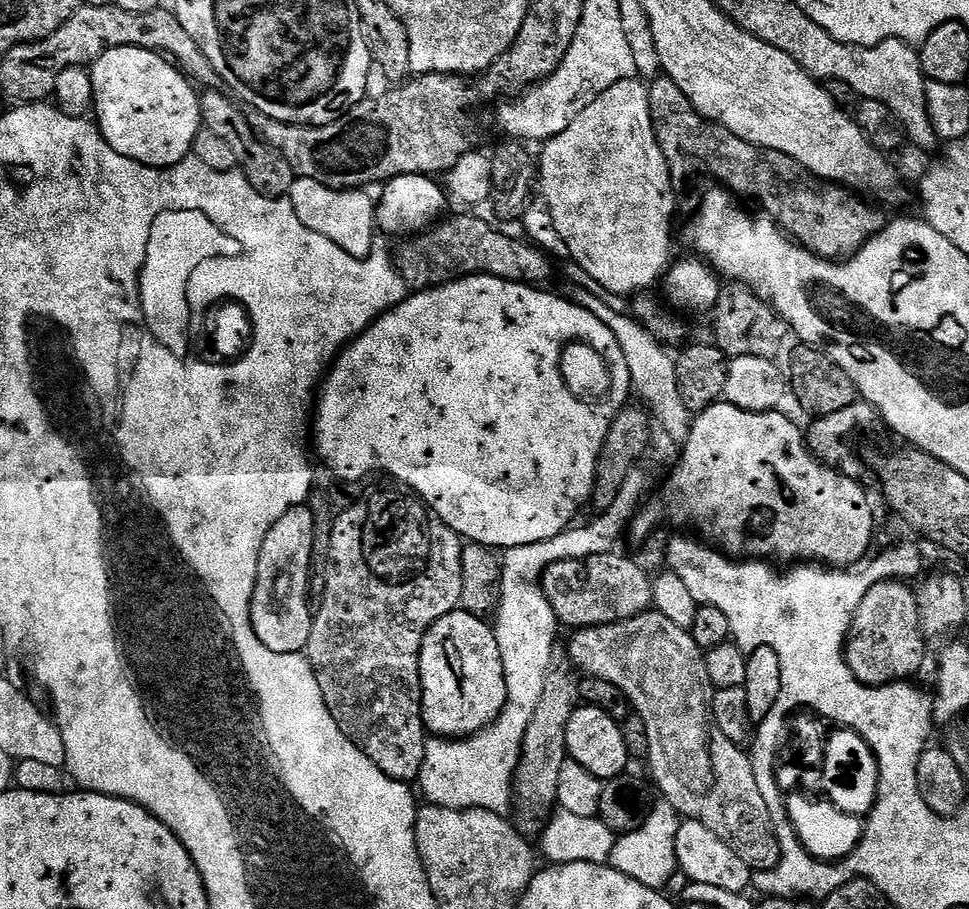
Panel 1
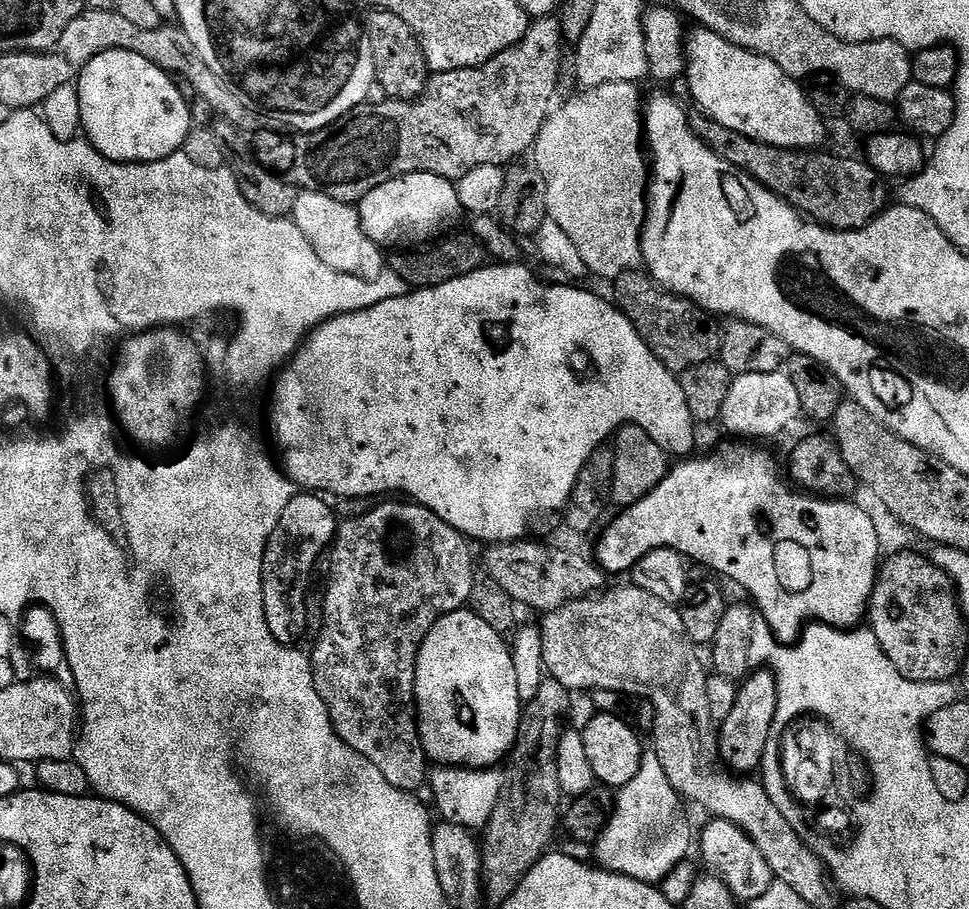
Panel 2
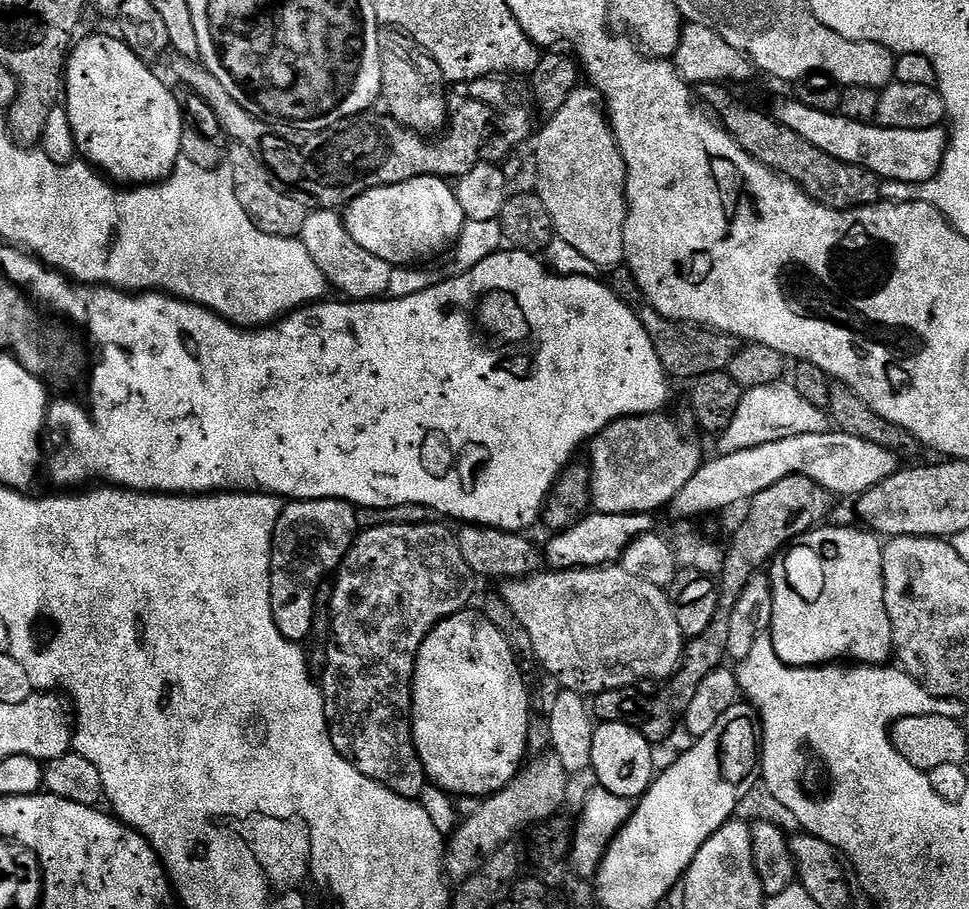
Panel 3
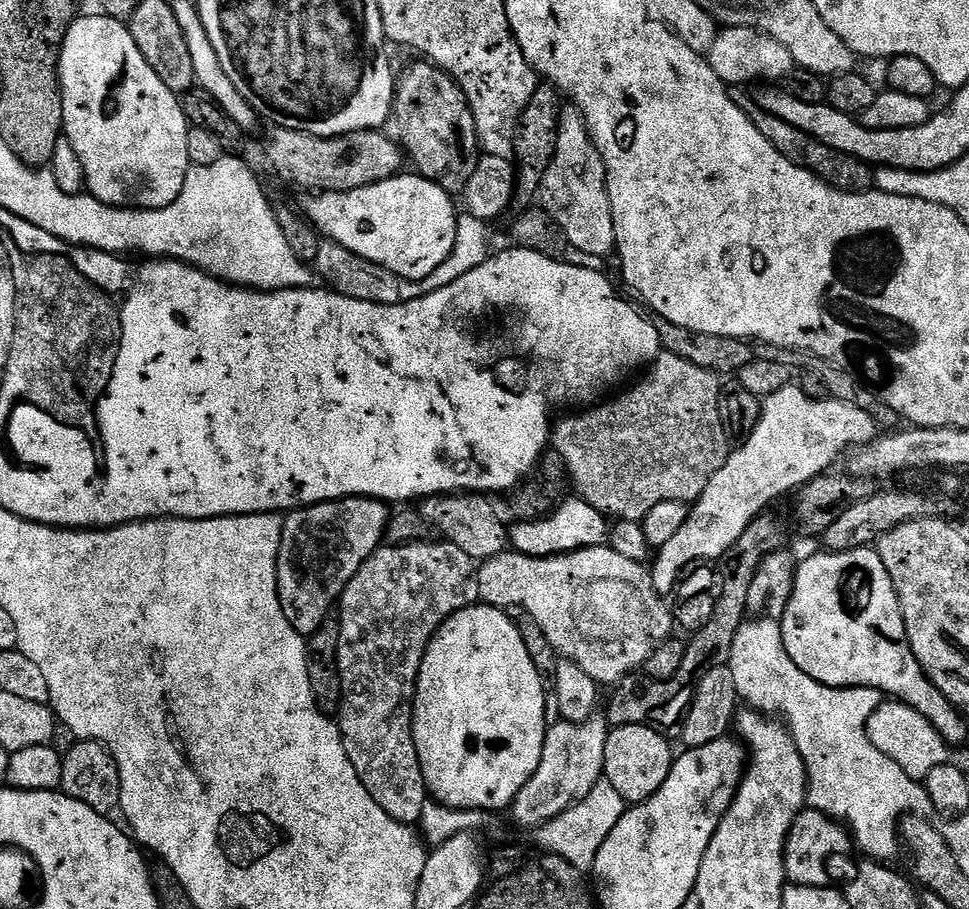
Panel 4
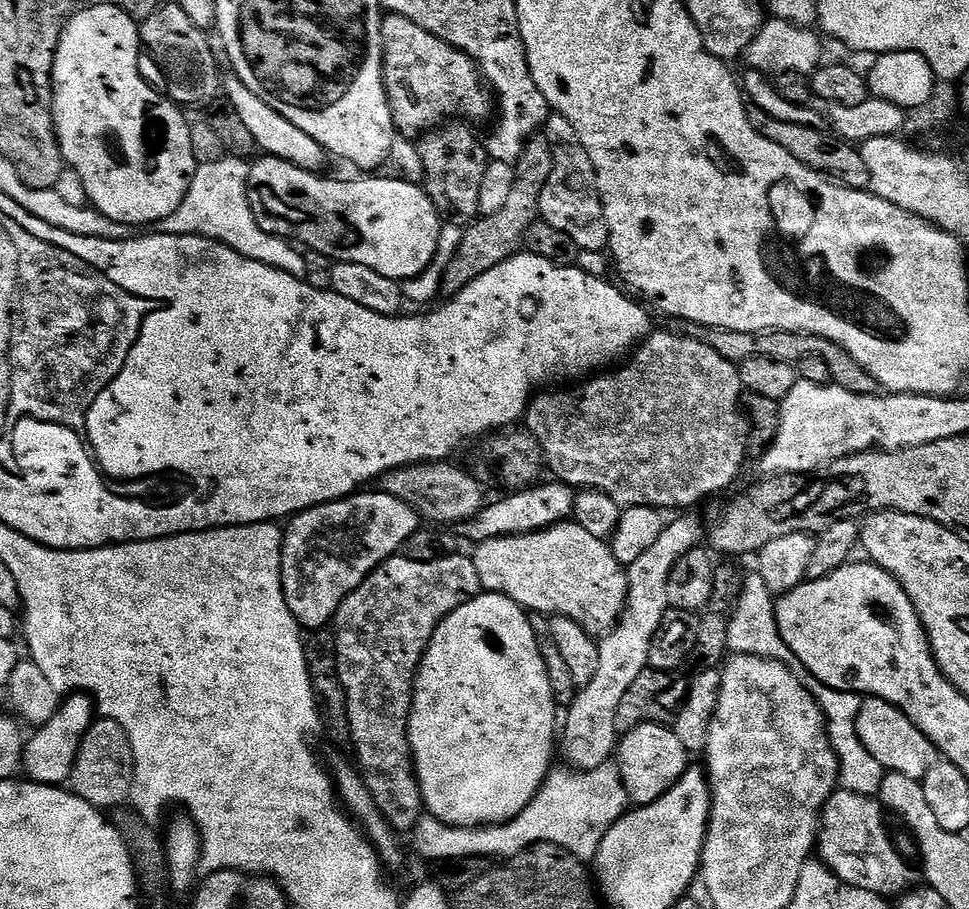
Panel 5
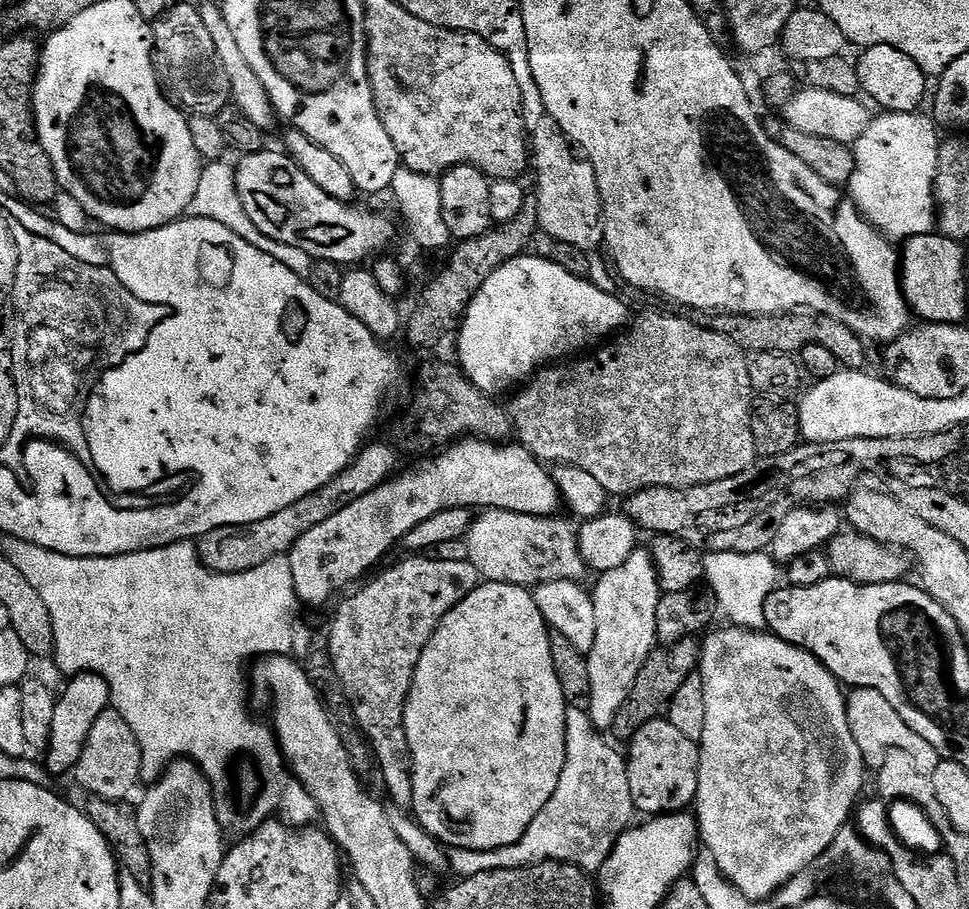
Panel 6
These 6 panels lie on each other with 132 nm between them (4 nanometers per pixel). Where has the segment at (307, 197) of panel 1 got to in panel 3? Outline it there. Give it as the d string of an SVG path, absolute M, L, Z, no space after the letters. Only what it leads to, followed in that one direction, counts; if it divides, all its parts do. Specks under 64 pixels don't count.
M331 208L309 211L306 226L302 226L299 239L304 241L306 250L310 250L310 258L314 258L314 263L318 270L322 270L329 285L344 295L341 297L359 302L378 300L391 293L393 265L378 258L378 254L370 254L370 250L362 250L362 246L358 246L354 238L350 238L350 230L346 230L344 217L339 211Z

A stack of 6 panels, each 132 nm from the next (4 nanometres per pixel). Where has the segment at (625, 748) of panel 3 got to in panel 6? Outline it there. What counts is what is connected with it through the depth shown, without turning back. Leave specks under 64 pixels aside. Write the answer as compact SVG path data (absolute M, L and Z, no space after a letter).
M666 718L651 720L627 745L626 763L630 778L630 794L637 813L645 812L645 817L663 816L669 812L683 812L693 807L698 790L698 770L700 769L700 749L697 741L686 738Z

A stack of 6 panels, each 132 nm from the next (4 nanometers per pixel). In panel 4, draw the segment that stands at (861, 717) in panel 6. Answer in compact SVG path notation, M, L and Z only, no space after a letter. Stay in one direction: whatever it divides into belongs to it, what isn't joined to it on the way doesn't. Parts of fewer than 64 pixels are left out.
M891 698L885 699L870 714L868 737L870 742L874 742L874 746L878 746L878 750L882 750L882 754L886 754L886 758L890 758L890 762L898 762L898 766L902 766L902 770L906 770L906 774L910 774L910 778L921 782L927 778L930 770L934 770L934 766L942 766L949 763L950 760L950 756L948 756L950 745L942 738L942 734L938 734L938 730L934 730L934 726L930 726L930 722L926 722L926 718L922 718L922 714L918 714L918 710Z

